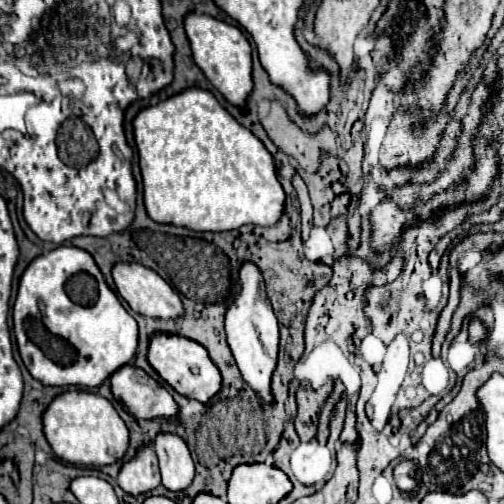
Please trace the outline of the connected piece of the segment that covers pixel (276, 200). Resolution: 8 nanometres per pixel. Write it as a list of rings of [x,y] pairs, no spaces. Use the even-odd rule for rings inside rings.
[[[186,88],[156,106],[140,110],[132,122],[144,184],[144,206],[158,224],[174,224],[194,232],[230,232],[244,224],[272,226],[282,216],[286,194],[264,144],[220,106],[212,92]]]

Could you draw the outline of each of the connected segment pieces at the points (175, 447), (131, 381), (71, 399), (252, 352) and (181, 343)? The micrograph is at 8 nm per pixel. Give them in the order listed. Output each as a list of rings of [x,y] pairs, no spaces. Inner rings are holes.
[[[160,432],[154,446],[160,460],[162,484],[172,492],[188,488],[194,478],[194,460],[186,440],[172,432]]]
[[[130,364],[118,368],[110,376],[110,386],[122,408],[136,418],[176,416],[178,412],[174,398],[142,368]]]
[[[66,390],[58,394],[42,414],[44,434],[62,462],[82,462],[86,466],[106,466],[120,460],[128,448],[128,428],[114,406],[100,394],[88,390]]]
[[[252,262],[242,264],[238,272],[238,294],[226,310],[224,326],[228,346],[236,358],[242,378],[258,392],[258,396],[270,400],[270,378],[278,358],[278,320],[270,300],[264,294],[264,278],[260,274],[260,268]]]
[[[156,332],[148,346],[148,362],[166,380],[178,394],[186,398],[196,398],[200,402],[208,402],[220,390],[220,372],[212,364],[206,348],[196,344],[194,340],[186,340],[182,336]]]

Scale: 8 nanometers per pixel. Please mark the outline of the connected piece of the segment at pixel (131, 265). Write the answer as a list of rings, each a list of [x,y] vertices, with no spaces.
[[[116,262],[112,266],[112,278],[114,278],[114,286],[118,290],[118,294],[128,302],[128,306],[142,314],[142,316],[152,316],[152,318],[178,318],[184,310],[182,310],[182,302],[178,298],[178,294],[172,290],[172,286],[162,280],[154,270],[136,264],[136,262]]]

